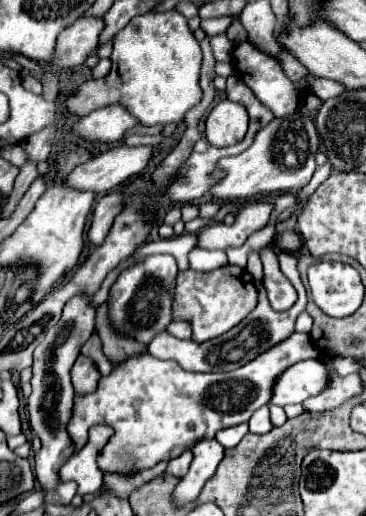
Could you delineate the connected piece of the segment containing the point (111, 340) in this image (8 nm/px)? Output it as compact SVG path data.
M100 305L96 309L96 331L98 331L98 337L104 343L104 355L112 363L124 363L124 359L130 359L130 355L148 353L146 347L140 345L138 341L126 339L126 337L116 335L112 331L112 327L108 325L108 317L106 317L106 305Z

